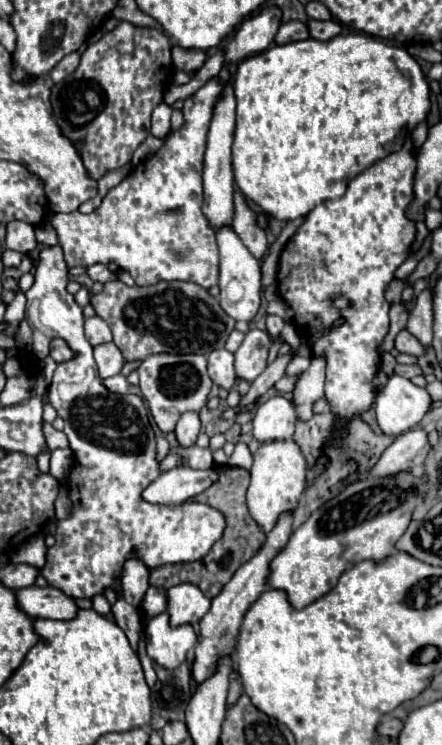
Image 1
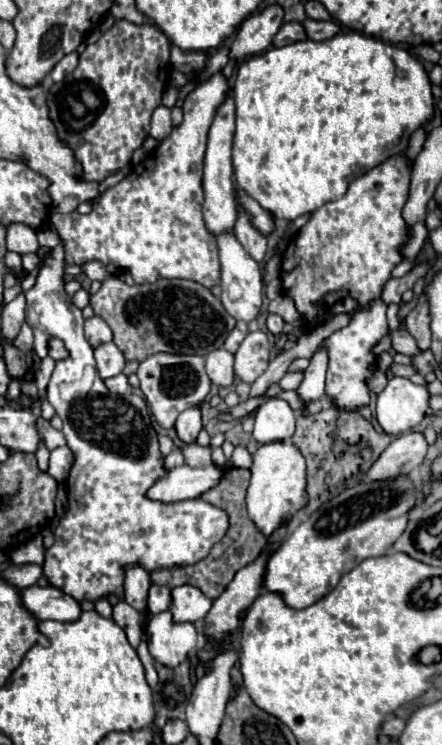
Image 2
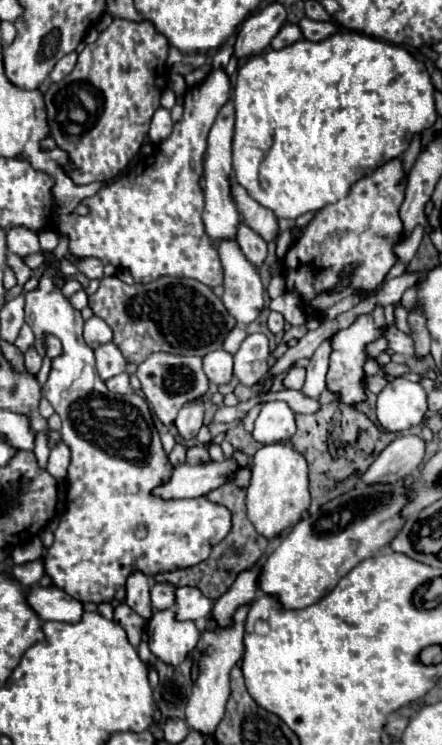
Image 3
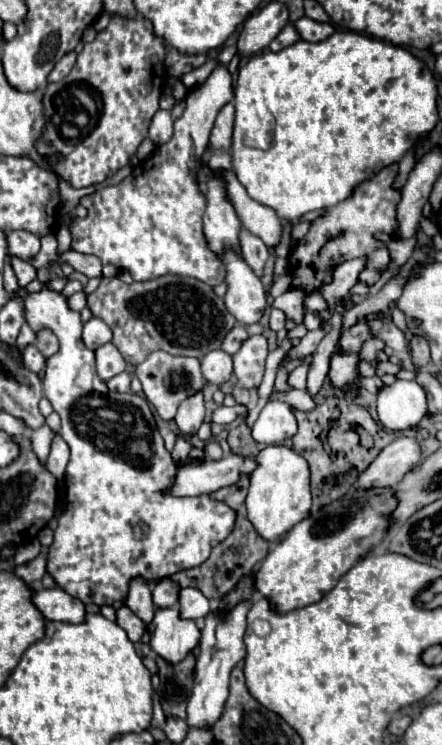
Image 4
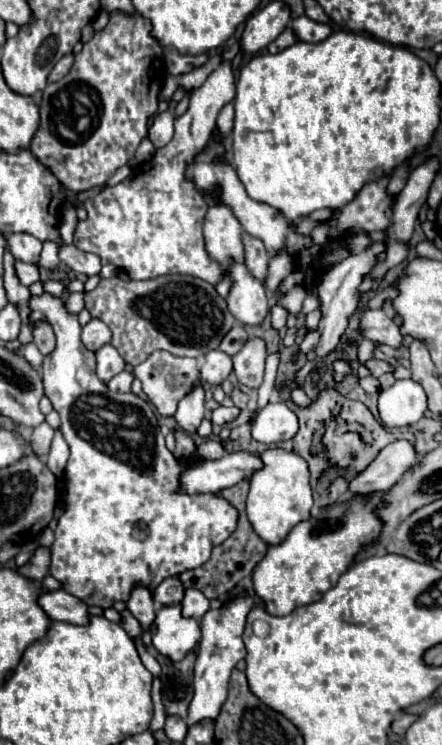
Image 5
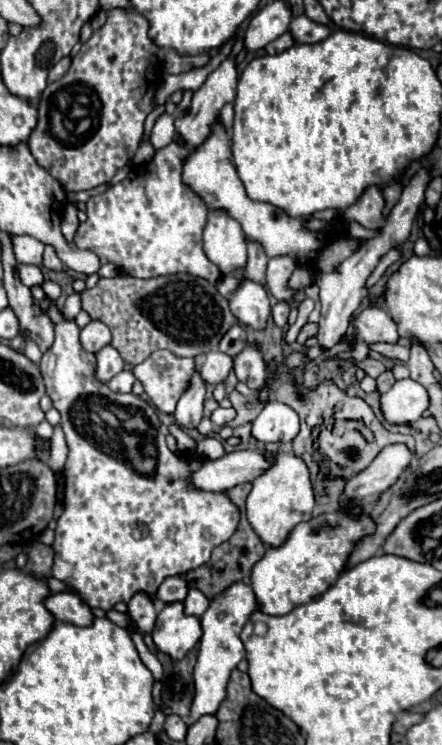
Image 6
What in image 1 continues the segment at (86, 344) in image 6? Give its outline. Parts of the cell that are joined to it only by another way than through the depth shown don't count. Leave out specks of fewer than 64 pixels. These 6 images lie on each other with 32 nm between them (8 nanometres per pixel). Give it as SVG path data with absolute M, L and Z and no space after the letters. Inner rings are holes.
M98 316L88 318L86 324L84 324L84 330L86 330L86 340L92 346L98 346L98 344L104 344L104 342L110 342L112 340L110 326L102 318L98 318Z

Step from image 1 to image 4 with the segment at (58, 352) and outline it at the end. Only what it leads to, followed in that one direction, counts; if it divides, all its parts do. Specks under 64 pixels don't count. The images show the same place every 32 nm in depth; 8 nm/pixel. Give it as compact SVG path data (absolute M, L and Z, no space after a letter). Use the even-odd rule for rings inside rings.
M42 328L42 330L36 332L36 342L34 344L38 346L38 350L46 358L52 356L52 354L56 354L56 350L58 350L58 340L56 340L56 336L48 328Z

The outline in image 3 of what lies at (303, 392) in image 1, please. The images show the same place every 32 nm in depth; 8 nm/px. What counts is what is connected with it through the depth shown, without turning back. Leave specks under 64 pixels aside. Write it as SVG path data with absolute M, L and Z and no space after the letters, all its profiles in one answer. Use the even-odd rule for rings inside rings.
M326 338L310 358L310 364L306 368L306 382L302 392L310 398L318 398L320 392L326 386L326 372L328 372L328 358L332 352L332 338Z

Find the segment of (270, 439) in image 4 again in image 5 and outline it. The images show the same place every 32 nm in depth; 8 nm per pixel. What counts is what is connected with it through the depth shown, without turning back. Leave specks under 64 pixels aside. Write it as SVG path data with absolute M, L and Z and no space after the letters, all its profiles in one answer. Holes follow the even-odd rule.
M268 402L252 422L252 438L264 444L286 442L298 432L298 418L284 402Z

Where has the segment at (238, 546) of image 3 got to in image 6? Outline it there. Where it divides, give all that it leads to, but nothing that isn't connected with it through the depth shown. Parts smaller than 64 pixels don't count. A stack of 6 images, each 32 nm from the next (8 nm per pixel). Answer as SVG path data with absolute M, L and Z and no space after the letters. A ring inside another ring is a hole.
M240 484L240 486L234 486L232 490L226 492L226 494L230 496L230 500L232 500L232 502L238 506L238 510L240 510L240 524L238 524L238 530L234 532L234 536L232 536L230 540L226 540L224 544L220 544L220 546L216 546L216 548L212 550L212 558L210 558L206 564L202 564L200 568L190 570L190 572L184 574L184 578L188 580L188 586L190 586L190 588L198 588L198 590L204 592L204 596L210 598L210 600L212 600L214 596L222 594L230 584L234 584L234 582L238 582L238 580L246 580L246 582L248 582L254 564L256 564L256 562L264 556L264 552L266 552L266 546L262 544L262 540L256 536L256 532L252 530L250 522L246 520L246 498L248 498L250 490L252 490L250 484Z

